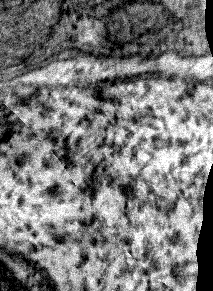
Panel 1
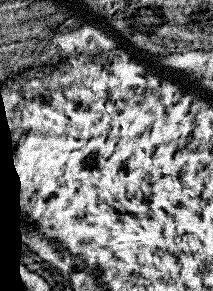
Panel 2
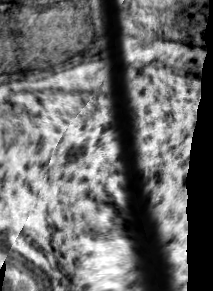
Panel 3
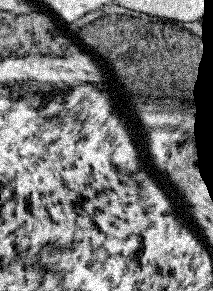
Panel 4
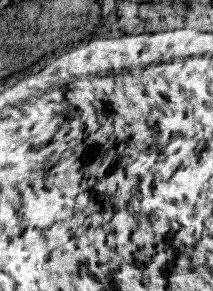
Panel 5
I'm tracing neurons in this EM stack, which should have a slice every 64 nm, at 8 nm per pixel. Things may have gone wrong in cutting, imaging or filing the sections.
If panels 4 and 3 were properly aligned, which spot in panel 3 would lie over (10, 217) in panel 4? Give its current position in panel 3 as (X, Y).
(178, 184)

